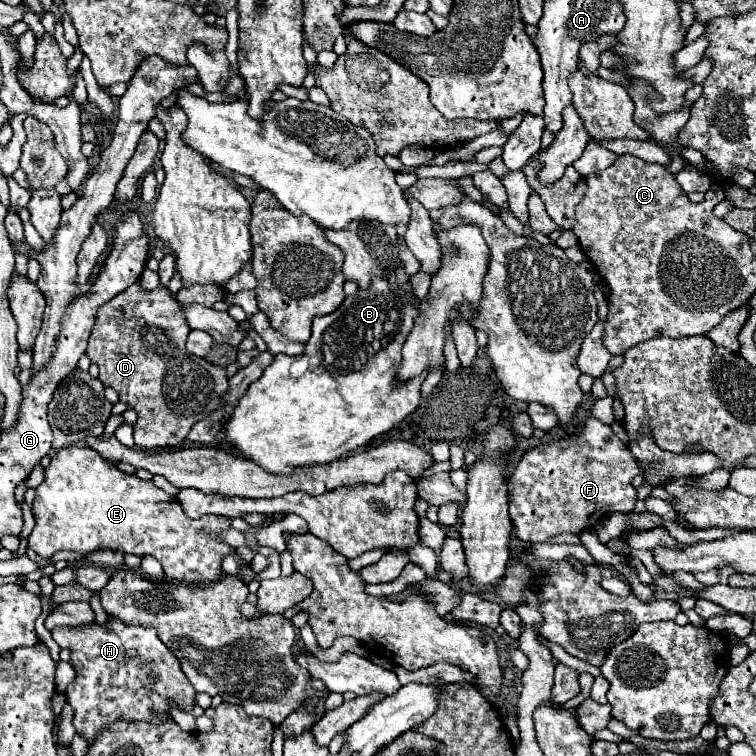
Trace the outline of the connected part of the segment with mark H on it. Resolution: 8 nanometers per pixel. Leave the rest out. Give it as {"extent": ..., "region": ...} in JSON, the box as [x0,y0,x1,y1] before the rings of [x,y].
{"extent":[52,616,196,742],"region":[[[108,616],[106,626],[100,626],[98,622],[86,624],[84,628],[56,626],[52,630],[52,638],[60,648],[68,648],[72,652],[70,664],[76,670],[76,678],[66,688],[66,700],[74,708],[76,732],[80,732],[88,742],[92,742],[102,728],[120,718],[148,720],[154,710],[160,718],[170,720],[166,704],[168,698],[176,700],[184,712],[190,712],[194,706],[196,690],[154,628],[130,626]]]}

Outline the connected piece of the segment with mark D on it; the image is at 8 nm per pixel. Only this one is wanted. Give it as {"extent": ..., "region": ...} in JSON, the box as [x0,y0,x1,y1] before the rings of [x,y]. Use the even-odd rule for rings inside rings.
{"extent":[86,284,228,450],"region":[[[134,284],[110,302],[106,302],[96,314],[96,324],[90,334],[86,354],[100,368],[98,378],[118,392],[120,402],[130,404],[138,412],[138,422],[134,424],[134,440],[138,448],[156,450],[164,446],[182,444],[196,420],[206,418],[222,404],[222,396],[228,390],[226,372],[224,368],[206,362],[204,358],[188,354],[184,346],[188,332],[190,328],[184,320],[180,302],[164,286],[146,292],[138,284]]]}

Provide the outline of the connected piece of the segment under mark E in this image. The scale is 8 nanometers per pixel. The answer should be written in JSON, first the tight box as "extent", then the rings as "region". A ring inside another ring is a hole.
{"extent":[28,444,236,584],"region":[[[82,444],[52,454],[46,480],[36,488],[32,512],[36,526],[28,538],[28,546],[42,558],[52,558],[58,550],[122,550],[134,556],[150,554],[158,558],[168,578],[186,584],[210,584],[222,578],[222,558],[236,554],[236,550],[218,540],[218,536],[230,528],[228,518],[188,518],[178,500],[156,488],[154,482],[120,472],[96,450],[88,450]]]}

